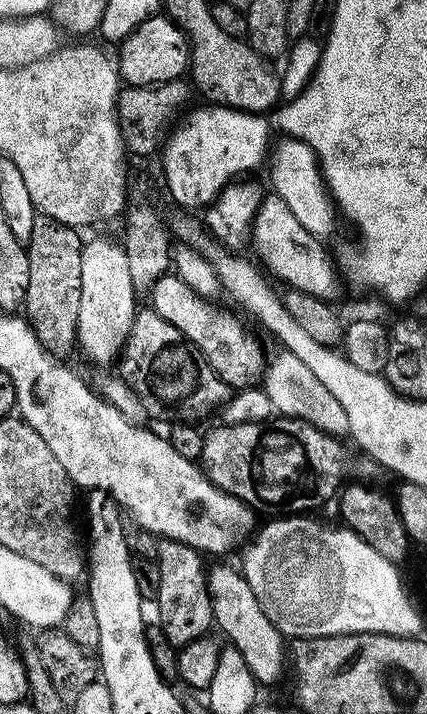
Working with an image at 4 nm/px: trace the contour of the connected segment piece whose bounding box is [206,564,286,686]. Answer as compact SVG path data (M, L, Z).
M216 564L207 569L206 579L215 627L220 627L228 635L227 643L242 654L257 685L274 683L286 672L286 640L270 622L262 606L258 606L258 600L254 598L243 571L236 569L235 572L228 564Z

